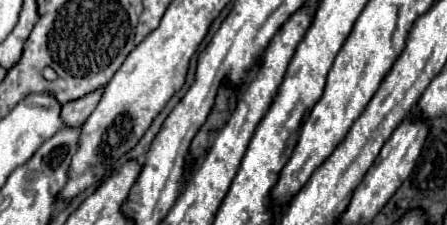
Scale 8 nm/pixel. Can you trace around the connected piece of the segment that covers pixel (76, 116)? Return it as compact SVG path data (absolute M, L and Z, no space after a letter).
M105 87L95 89L93 93L87 93L85 97L79 97L79 99L75 99L75 101L65 103L65 105L63 105L63 111L61 111L63 123L65 123L65 125L71 125L71 127L83 125L83 123L89 119L89 115L93 113L93 109L97 107L97 103L101 101L103 89L105 89Z

